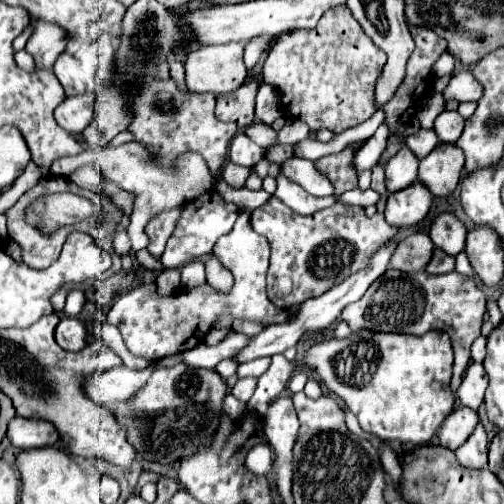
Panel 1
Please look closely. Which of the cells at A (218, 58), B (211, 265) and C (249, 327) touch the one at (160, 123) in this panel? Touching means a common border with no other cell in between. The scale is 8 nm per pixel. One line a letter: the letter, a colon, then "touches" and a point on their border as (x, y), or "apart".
A: touches (205, 92)
B: apart
C: apart

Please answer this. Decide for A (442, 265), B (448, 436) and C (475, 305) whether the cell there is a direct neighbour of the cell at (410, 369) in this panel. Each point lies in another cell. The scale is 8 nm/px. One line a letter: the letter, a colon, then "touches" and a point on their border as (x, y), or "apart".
A: apart
B: touches (442, 422)
C: touches (422, 335)

